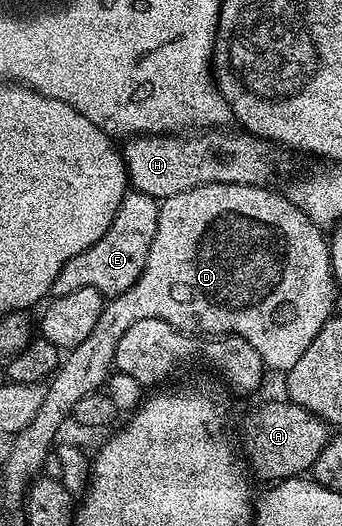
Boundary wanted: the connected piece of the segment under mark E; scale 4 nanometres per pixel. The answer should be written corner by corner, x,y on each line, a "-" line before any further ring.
139,190
128,192
121,200
117,216
113,216
113,224
109,224
109,232
105,232
97,244
85,248
85,252
73,256
73,260
61,268
57,280
53,280
51,294
60,298
69,296
69,292
77,292
77,288
97,288
97,292
104,296
114,296
133,288
145,268
145,260
149,260
158,215
159,202
156,199
145,196

